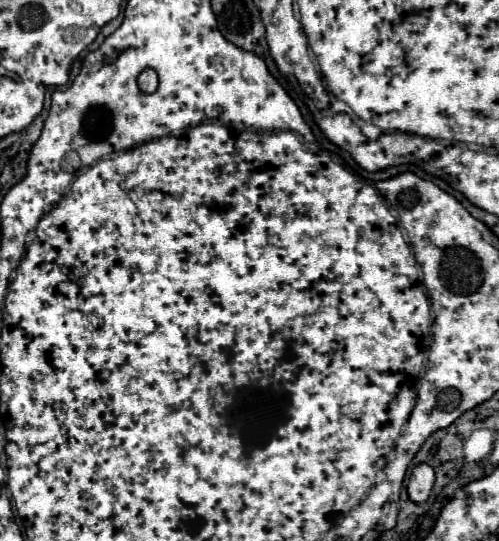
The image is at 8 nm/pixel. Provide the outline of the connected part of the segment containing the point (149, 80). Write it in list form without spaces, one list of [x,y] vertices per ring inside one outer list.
[[[144,69],[138,75],[138,87],[140,87],[142,93],[154,93],[156,87],[158,87],[158,75],[150,73],[150,69]]]

